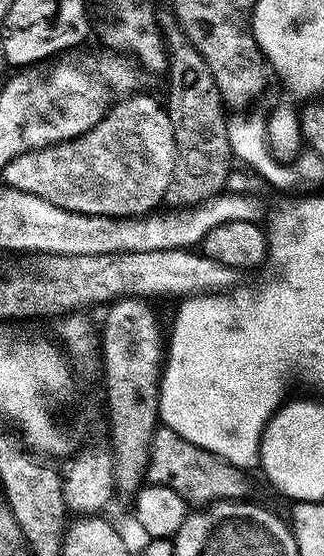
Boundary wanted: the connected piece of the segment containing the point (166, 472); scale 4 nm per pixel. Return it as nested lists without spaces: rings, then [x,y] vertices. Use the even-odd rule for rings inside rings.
[[[165,427],[155,429],[145,480],[151,485],[170,487],[183,502],[191,501],[194,507],[202,507],[215,501],[236,501],[245,498],[246,477],[247,474],[243,470],[212,455],[212,451],[196,447],[196,443],[188,443],[188,439],[176,435],[176,431]]]

